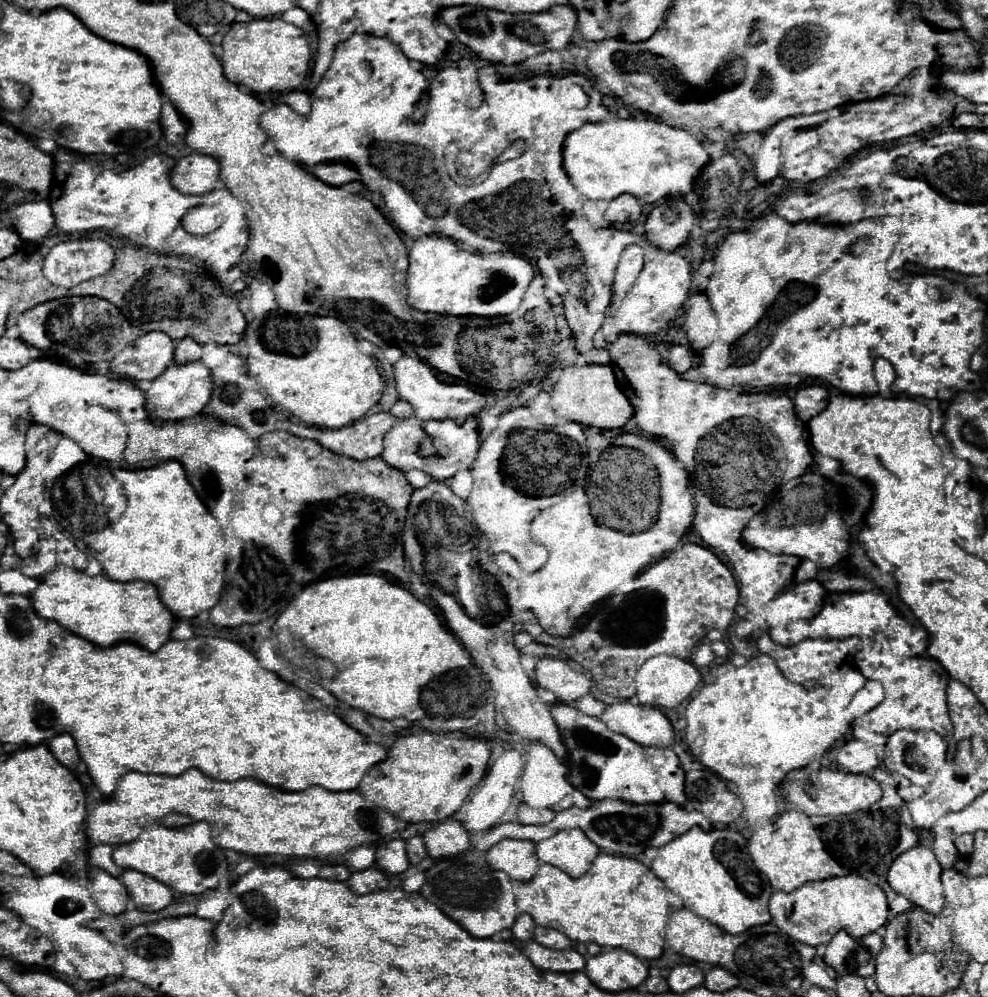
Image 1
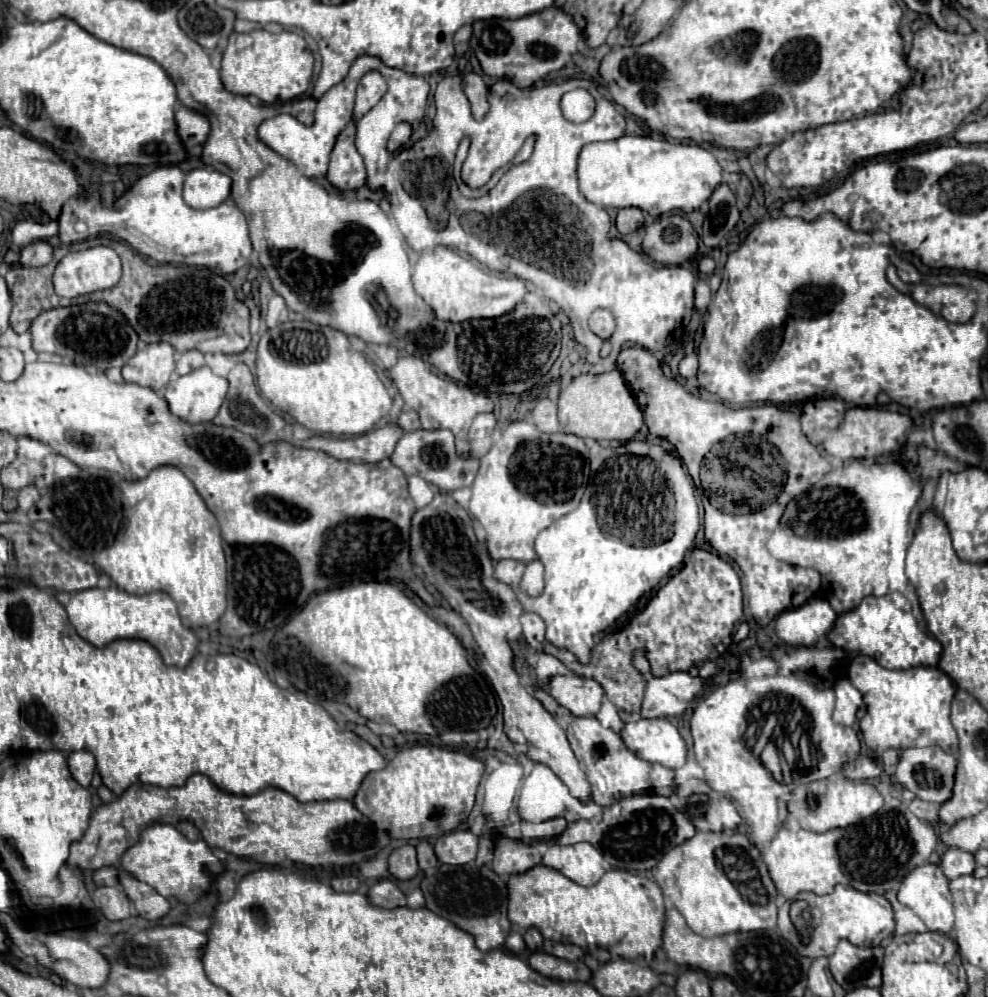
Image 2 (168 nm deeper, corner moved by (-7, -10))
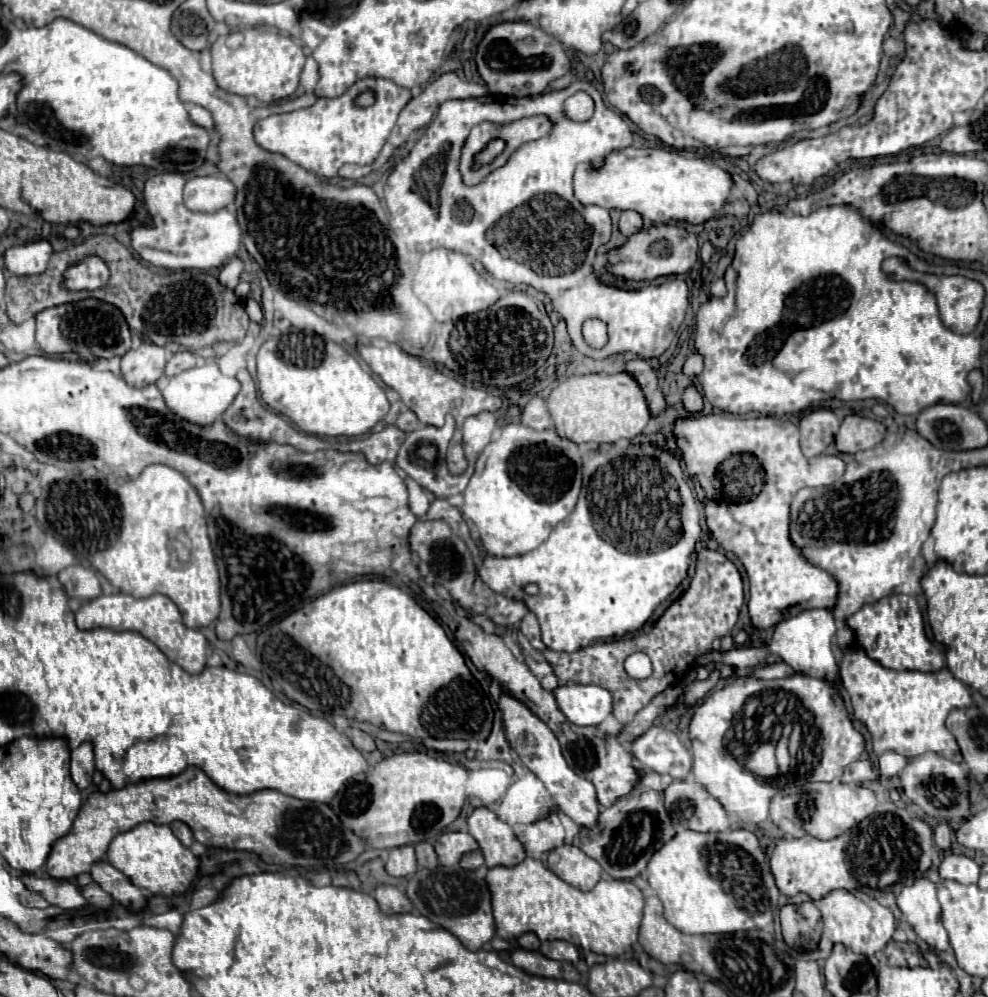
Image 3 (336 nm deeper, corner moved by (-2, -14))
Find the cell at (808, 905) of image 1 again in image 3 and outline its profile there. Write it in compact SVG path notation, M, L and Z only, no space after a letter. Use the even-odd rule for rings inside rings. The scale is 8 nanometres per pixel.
M832 890L828 896L824 896L822 900L818 900L814 904L818 906L818 910L824 916L822 918L824 920L824 932L822 932L822 940L820 940L818 950L810 952L806 956L810 960L828 958L834 944L844 944L844 946L856 950L858 954L872 956L890 942L890 938L896 930L896 920L894 920L894 914L890 912L890 908L886 908L886 906L878 903L874 897L864 894L864 892L858 892L858 890Z

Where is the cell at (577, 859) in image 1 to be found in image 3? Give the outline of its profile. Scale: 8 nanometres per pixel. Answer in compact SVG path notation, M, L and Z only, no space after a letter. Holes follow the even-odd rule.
M564 844L554 852L542 856L544 866L548 866L558 878L576 886L580 890L592 890L602 876L602 868L596 860L588 858L580 848Z

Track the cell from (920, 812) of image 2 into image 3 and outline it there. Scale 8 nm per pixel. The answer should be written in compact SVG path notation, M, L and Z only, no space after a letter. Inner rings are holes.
M940 822L936 826L936 830L934 830L934 842L936 842L938 848L942 848L946 852L950 850L950 846L952 846L952 830L950 830L950 826L946 822Z

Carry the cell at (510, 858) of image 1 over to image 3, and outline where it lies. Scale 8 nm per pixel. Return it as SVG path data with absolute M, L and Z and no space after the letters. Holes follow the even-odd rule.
M474 808L468 816L468 832L480 844L486 866L516 866L526 858L520 840L514 836L512 826L502 822L490 808Z

